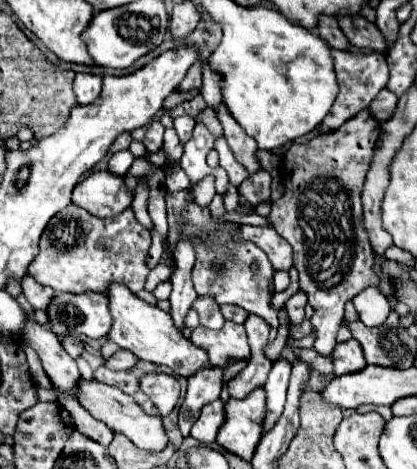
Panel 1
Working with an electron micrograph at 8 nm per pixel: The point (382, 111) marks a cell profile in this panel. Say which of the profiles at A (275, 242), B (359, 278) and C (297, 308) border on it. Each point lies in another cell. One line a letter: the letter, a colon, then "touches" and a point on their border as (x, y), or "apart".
A: apart
B: touches (373, 117)
C: apart

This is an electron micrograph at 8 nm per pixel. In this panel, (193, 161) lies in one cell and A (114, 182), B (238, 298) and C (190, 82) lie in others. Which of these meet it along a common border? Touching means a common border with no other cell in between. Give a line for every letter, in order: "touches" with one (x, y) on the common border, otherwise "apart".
A: apart
B: touches (186, 198)
C: apart

